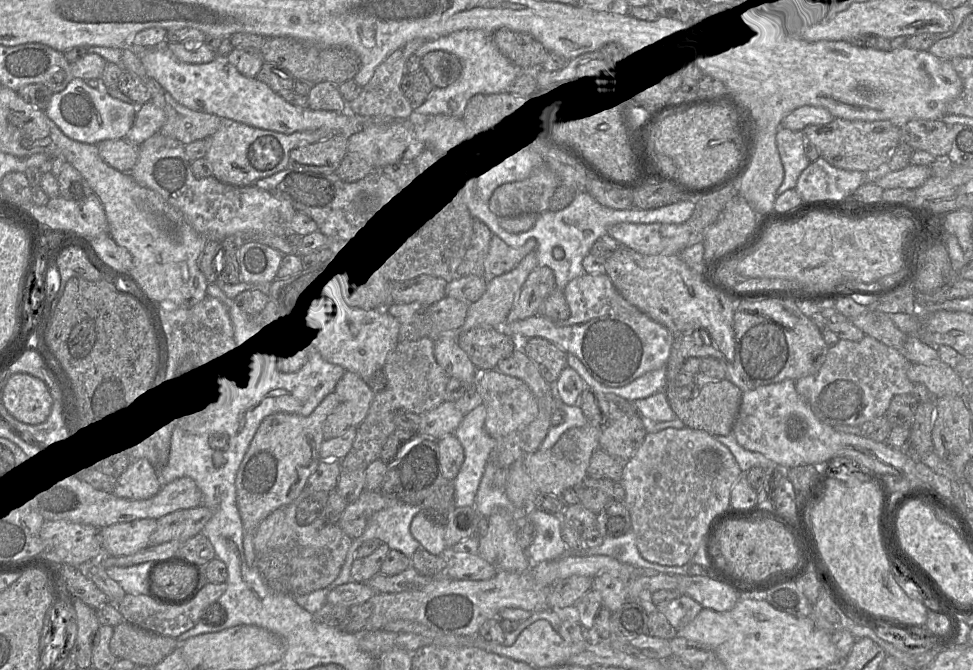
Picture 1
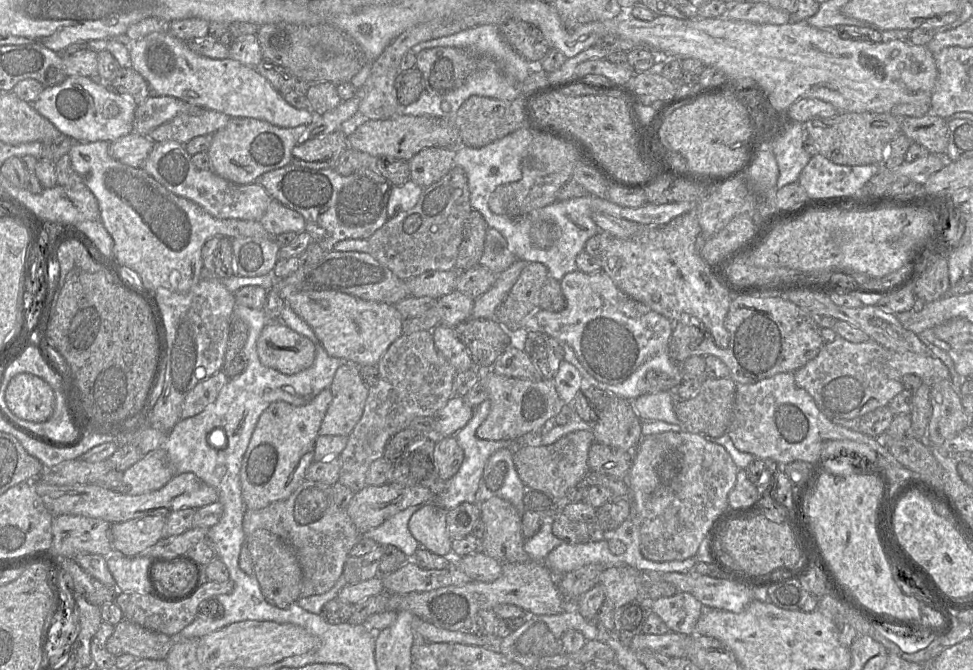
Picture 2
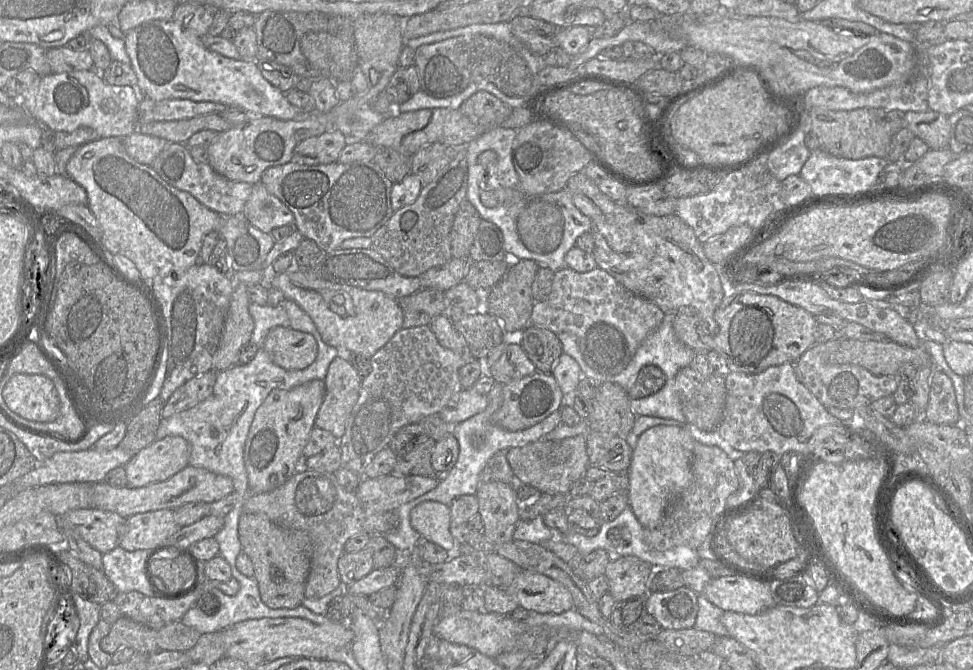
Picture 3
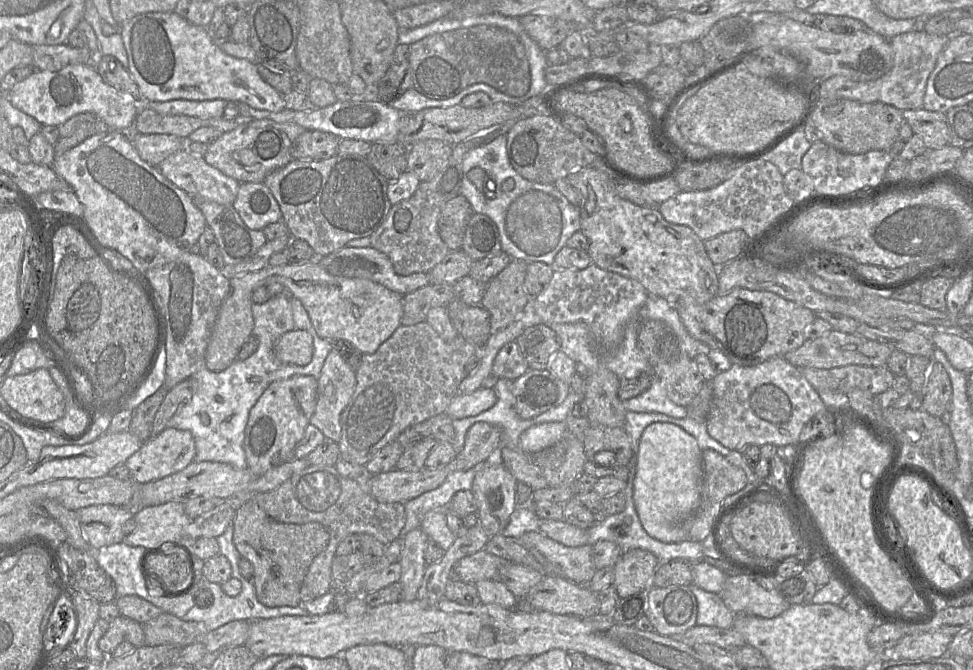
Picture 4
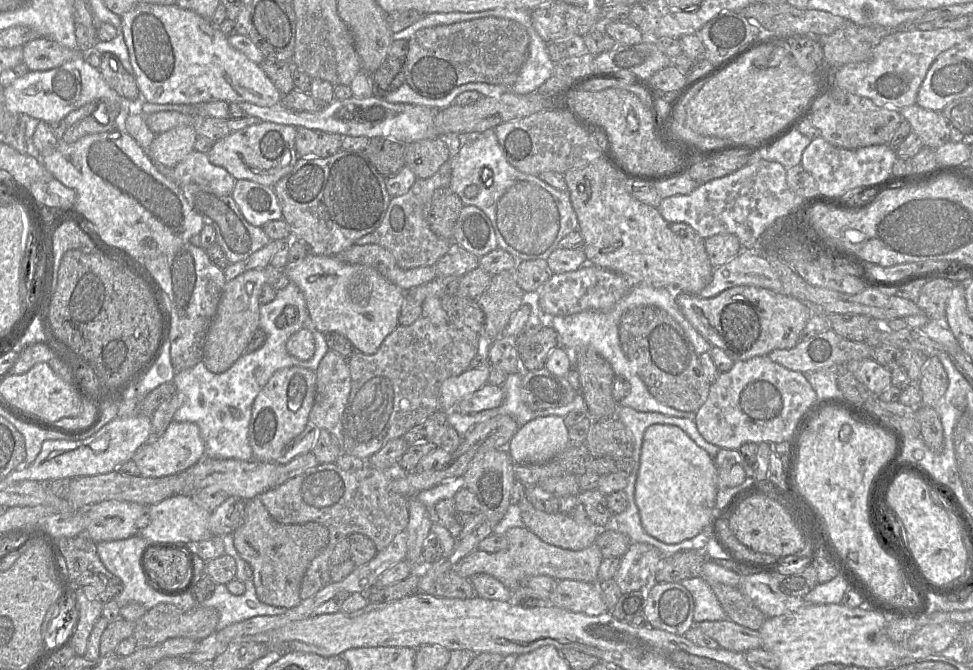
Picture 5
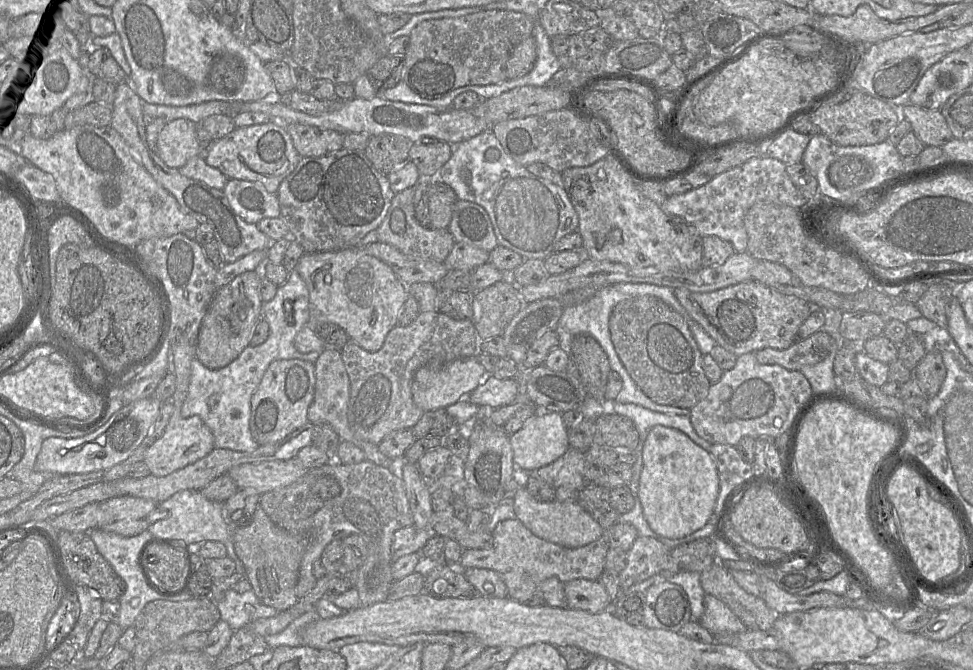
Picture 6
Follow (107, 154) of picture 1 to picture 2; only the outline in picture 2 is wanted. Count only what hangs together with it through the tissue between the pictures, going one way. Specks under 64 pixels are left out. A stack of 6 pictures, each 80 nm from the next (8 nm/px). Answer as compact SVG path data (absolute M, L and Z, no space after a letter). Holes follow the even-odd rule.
M131 132L109 145L109 154L121 163L141 168L141 165L153 149L154 142L147 136Z

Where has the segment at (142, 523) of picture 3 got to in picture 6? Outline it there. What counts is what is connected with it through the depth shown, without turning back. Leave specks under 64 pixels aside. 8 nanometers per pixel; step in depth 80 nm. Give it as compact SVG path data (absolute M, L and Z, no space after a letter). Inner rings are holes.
M181 490L158 505L169 511L169 517L149 525L148 530L153 535L150 539L182 540L193 546L205 541L224 543L232 537L230 527L222 515L223 503L207 499L201 490Z

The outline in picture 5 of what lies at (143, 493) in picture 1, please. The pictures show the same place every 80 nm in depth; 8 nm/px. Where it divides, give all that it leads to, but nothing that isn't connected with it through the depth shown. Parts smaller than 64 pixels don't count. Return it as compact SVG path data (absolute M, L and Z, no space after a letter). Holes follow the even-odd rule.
M172 420L164 434L154 443L142 445L132 457L141 476L160 478L179 473L205 457L205 444L199 426L194 422Z

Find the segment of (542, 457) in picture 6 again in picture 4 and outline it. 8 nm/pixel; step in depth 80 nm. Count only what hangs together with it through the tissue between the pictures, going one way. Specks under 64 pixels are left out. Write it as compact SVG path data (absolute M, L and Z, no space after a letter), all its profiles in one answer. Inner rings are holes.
M546 422L528 428L520 436L518 448L527 453L539 452L567 435L565 422Z

